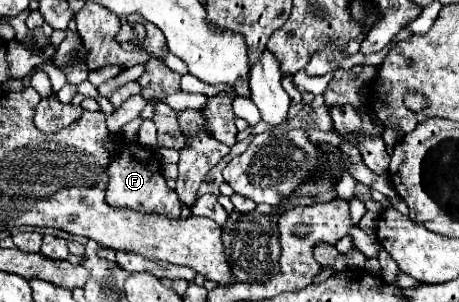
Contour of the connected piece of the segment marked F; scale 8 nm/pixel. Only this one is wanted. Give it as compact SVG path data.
M118 133L120 151L116 161L108 167L108 187L106 187L106 203L110 207L132 209L140 213L156 213L166 215L170 219L180 217L180 201L172 189L168 189L164 177L160 175L160 163L154 151L142 147L138 141L130 141L124 133Z

